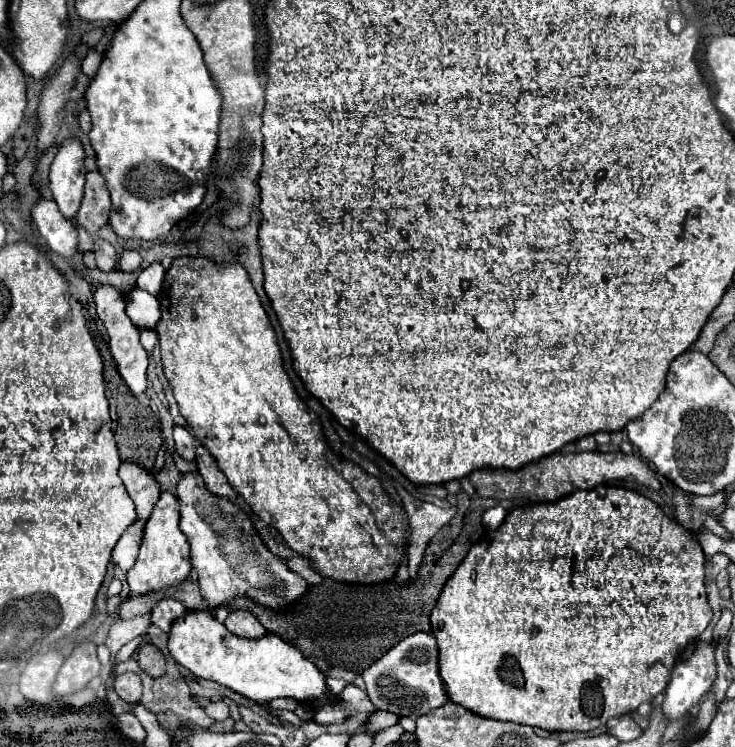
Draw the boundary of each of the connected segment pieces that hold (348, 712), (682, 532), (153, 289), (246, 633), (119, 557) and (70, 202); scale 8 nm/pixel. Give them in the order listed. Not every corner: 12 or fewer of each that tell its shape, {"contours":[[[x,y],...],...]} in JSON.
{"contours":[[[347,685],[331,703],[313,703],[313,721],[343,725],[377,711],[365,691]],[[513,509],[431,611],[449,701],[591,731],[711,619],[695,535]],[[161,263],[149,265],[137,277],[137,287],[157,295],[165,269]],[[231,611],[225,627],[239,637],[259,639],[267,629],[251,611]],[[141,523],[115,545],[111,561],[129,571],[141,543]],[[77,137],[59,145],[49,189],[61,213],[75,217],[85,187]]]}

